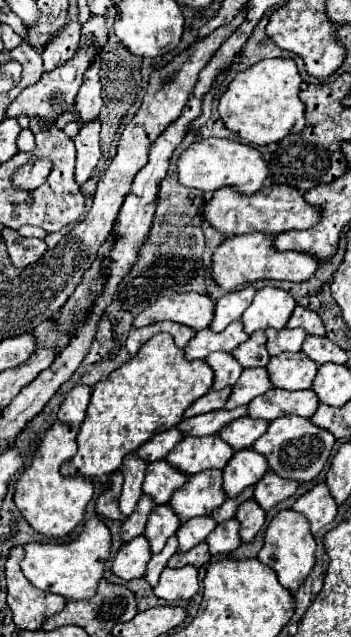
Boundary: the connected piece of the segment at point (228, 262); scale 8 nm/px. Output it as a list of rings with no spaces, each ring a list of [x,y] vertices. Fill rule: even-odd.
[[[243,234],[243,236],[227,238],[213,252],[213,258],[211,258],[211,278],[215,280],[215,284],[231,292],[235,288],[249,286],[251,282],[257,282],[257,280],[305,282],[319,268],[319,262],[311,258],[309,254],[279,252],[271,246],[271,242],[273,242],[273,236],[267,236],[267,234]]]

